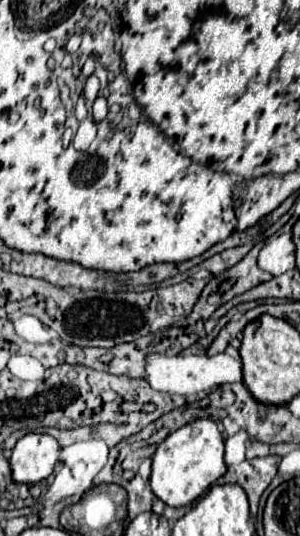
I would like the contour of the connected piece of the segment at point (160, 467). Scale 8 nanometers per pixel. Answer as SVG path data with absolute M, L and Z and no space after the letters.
M196 419L168 435L154 453L150 485L158 499L170 507L184 507L198 499L218 477L226 473L224 439L212 419Z

